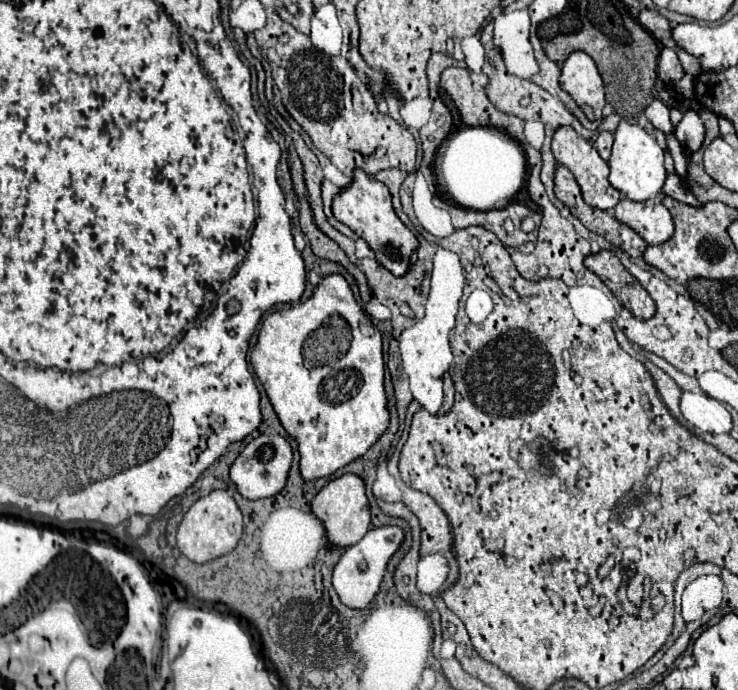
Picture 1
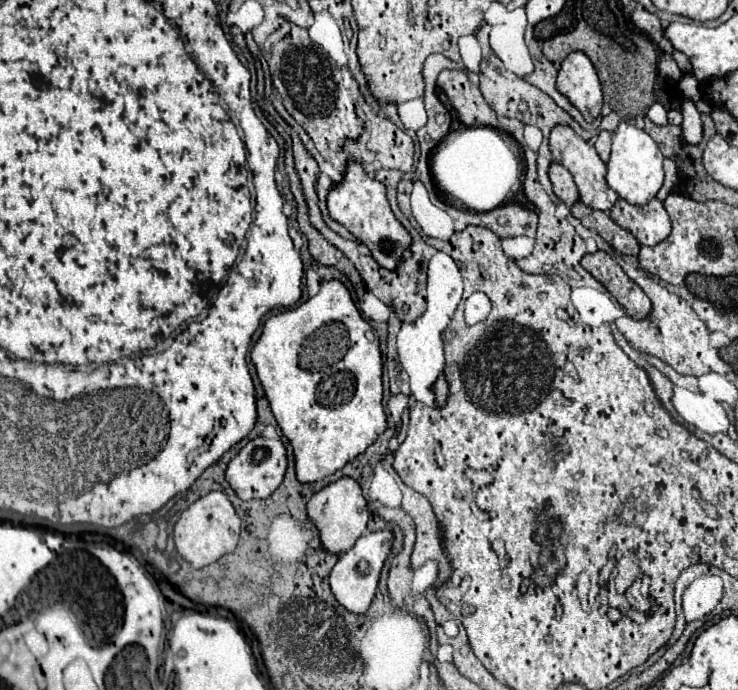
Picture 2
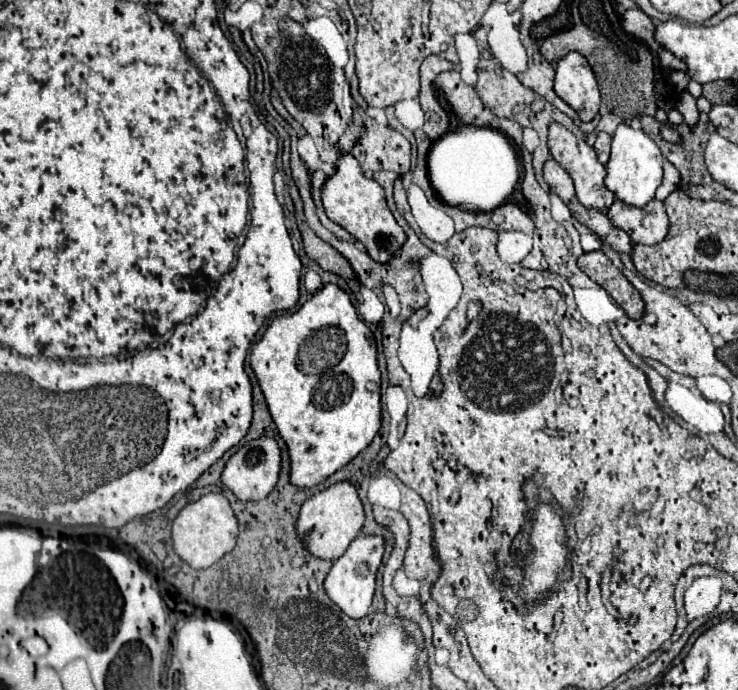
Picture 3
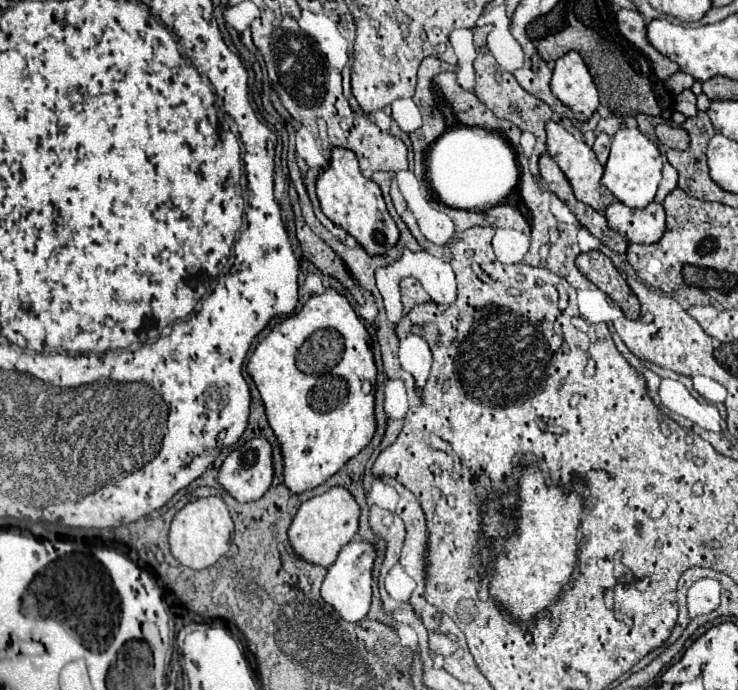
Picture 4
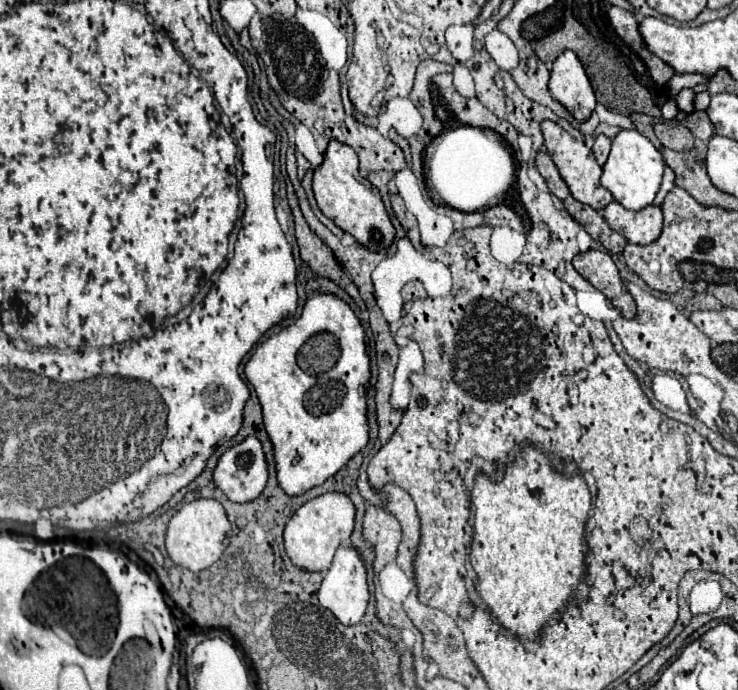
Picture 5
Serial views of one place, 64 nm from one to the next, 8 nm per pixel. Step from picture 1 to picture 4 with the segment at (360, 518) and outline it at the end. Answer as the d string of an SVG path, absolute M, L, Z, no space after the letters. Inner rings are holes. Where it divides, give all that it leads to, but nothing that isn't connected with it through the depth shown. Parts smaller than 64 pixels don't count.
M334 486L328 492L300 504L290 526L290 544L302 560L328 568L328 560L336 560L340 550L356 536L360 522L360 506L344 486Z

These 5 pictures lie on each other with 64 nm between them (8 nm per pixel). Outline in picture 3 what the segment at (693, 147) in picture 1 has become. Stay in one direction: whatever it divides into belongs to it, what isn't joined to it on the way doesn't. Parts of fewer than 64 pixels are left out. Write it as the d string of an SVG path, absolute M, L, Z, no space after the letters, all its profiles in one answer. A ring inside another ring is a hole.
M682 92L680 94L680 102L678 102L678 112L684 116L684 122L690 128L696 128L696 120L698 120L698 108L696 108L696 100L688 94Z

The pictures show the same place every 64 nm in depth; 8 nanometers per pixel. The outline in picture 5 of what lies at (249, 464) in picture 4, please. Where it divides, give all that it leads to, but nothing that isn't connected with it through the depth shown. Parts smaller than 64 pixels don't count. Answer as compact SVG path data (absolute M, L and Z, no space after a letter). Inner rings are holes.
M254 436L244 442L228 448L214 468L214 484L232 500L232 502L250 502L256 500L268 484L268 464L262 442Z

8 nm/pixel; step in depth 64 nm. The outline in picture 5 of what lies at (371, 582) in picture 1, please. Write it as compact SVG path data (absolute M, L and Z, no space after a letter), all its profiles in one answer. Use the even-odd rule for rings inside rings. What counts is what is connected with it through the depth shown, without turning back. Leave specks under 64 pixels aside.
M352 544L338 548L334 562L328 568L328 572L322 580L322 586L318 590L318 600L324 608L328 608L346 626L358 624L364 618L364 612L368 608L368 600L370 600L370 592L368 592L366 564L364 564L364 558L360 556L358 548L354 548Z

